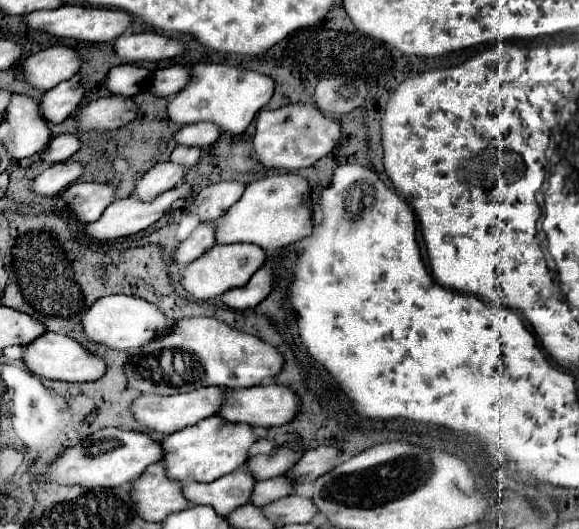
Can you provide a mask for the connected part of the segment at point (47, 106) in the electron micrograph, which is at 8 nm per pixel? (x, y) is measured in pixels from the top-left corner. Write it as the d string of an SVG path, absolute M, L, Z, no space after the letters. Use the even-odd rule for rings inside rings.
M79 75L73 79L67 79L47 91L41 99L41 115L49 123L61 123L65 121L83 101L85 87L79 81Z

